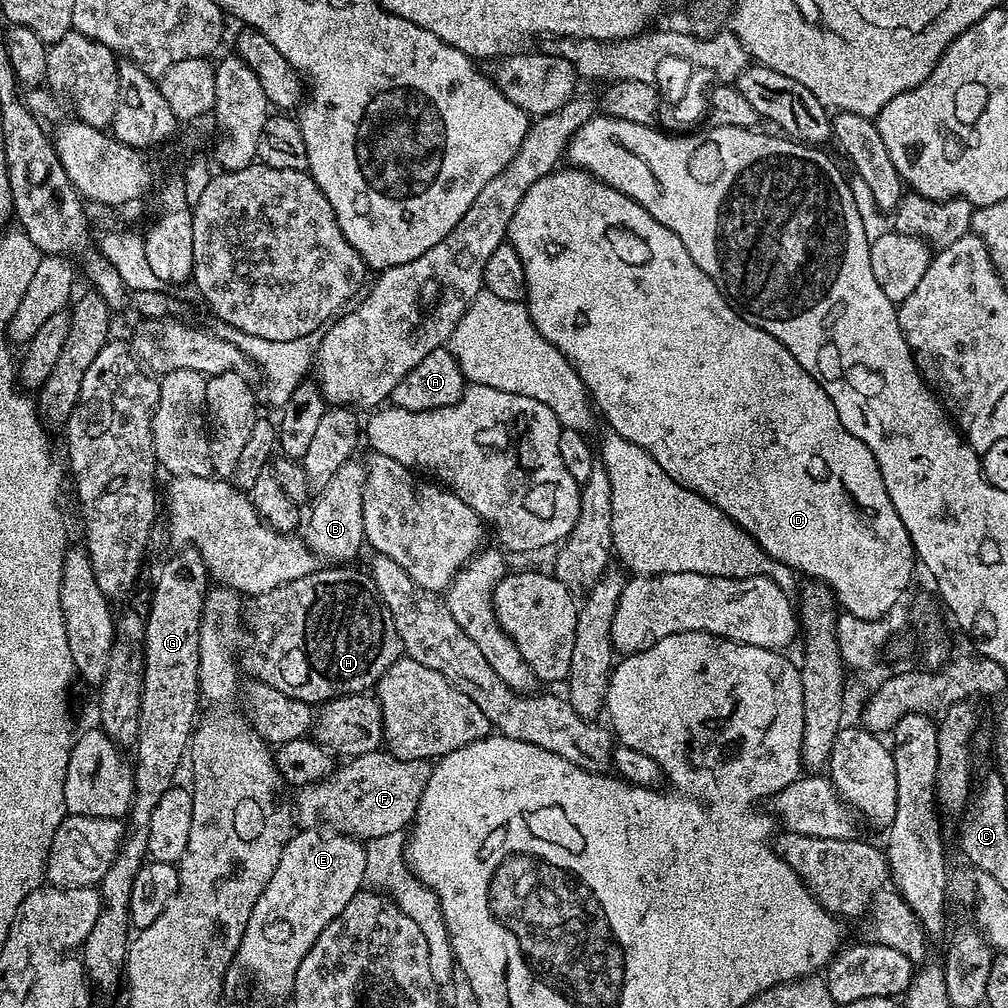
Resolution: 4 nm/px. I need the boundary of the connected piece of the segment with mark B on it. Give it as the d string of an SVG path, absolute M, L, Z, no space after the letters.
M351 458L344 463L330 478L330 482L319 489L320 497L313 499L310 504L312 513L307 513L306 528L308 536L306 543L308 549L317 558L326 559L328 562L352 562L360 552L360 547L365 547L364 523L362 522L362 498L364 497L364 483L366 482L366 468L356 458Z

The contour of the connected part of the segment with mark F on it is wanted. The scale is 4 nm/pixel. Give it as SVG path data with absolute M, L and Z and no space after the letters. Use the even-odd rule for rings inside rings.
M387 750L353 756L317 784L308 784L294 796L294 816L304 828L331 826L361 842L386 834L404 832L416 819L418 802L432 764L427 760L399 760ZM297 795L297 796L296 796Z

